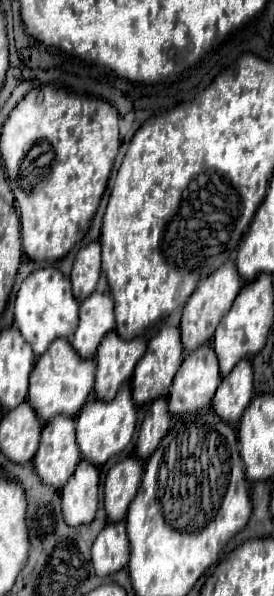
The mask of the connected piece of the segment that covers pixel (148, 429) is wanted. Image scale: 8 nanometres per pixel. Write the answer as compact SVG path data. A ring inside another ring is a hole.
M166 397L152 401L152 405L148 407L146 417L142 421L138 443L136 443L136 455L140 459L148 459L148 455L152 455L152 451L158 447L160 439L164 437L164 431L168 431L170 419L172 419L172 415L170 415Z

